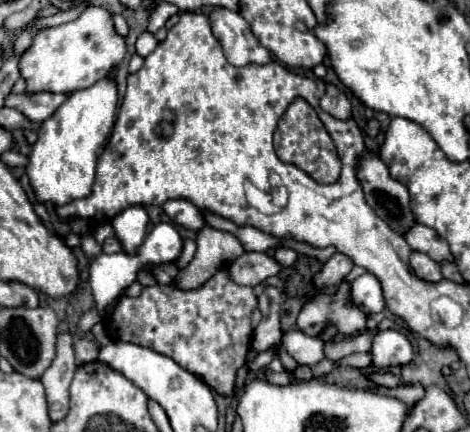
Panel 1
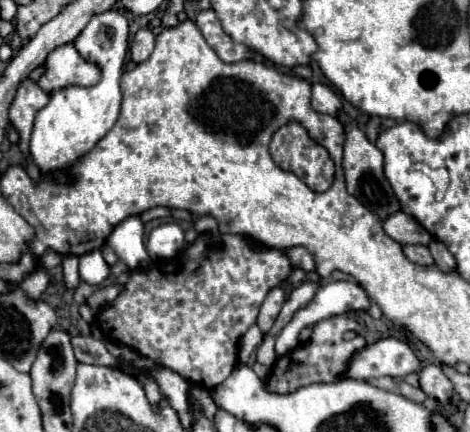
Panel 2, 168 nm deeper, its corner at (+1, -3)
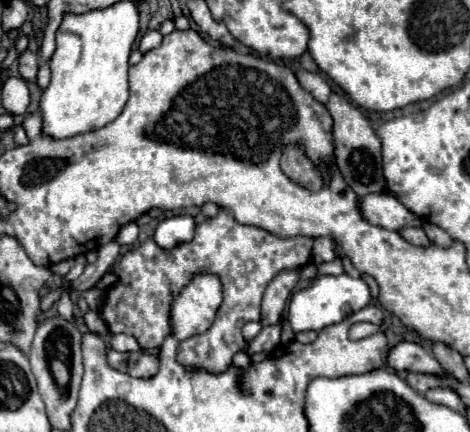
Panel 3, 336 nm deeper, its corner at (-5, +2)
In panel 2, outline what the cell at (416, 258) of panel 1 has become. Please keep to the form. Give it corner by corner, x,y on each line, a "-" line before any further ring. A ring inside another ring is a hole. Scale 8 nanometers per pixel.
406,245
406,247
404,247
404,255
406,255
412,263
422,265
422,267
428,267
428,265
434,263
428,247
424,247
424,245

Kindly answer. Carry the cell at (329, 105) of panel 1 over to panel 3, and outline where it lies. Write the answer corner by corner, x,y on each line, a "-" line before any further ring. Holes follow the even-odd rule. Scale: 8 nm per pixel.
296,70
294,76
296,76
298,84
300,84
304,90
308,90
318,102
326,104
328,96
330,96
330,86
328,86
328,82
326,82
320,74
306,72
306,70

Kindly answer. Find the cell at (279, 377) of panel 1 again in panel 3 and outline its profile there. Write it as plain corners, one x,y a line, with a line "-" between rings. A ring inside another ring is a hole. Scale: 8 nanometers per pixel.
280,322
274,326
262,328
262,332
248,344
248,356
254,356
256,352
272,352
280,342
280,334
282,334

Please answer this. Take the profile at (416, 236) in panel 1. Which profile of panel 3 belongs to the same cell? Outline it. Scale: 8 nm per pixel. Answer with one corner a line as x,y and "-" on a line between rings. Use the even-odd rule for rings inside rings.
368,194
358,200
362,216
386,230
400,230
404,226
420,226
422,220
414,216
392,194

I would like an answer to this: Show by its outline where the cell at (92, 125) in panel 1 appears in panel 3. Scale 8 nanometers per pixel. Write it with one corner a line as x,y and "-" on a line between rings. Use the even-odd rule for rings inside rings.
116,2
102,10
64,16
56,32
56,50
50,58
52,78
40,100
44,134
70,138
102,128
122,112
128,102
128,56
136,34
136,2

